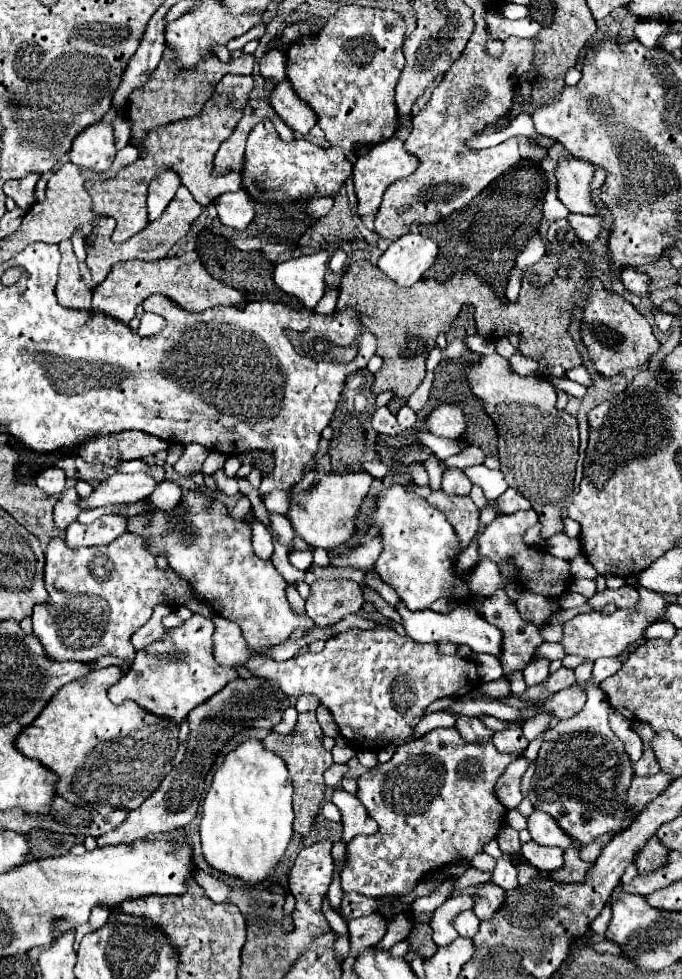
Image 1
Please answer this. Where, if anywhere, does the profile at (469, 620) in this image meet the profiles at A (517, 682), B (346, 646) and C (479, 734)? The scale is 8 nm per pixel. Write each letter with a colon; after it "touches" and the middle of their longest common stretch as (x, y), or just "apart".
A: apart
B: touches (419, 641)
C: apart

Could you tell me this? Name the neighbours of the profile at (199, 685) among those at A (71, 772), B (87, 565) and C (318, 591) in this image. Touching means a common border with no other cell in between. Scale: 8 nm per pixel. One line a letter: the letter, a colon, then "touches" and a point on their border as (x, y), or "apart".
A: touches (137, 704)
B: touches (132, 664)
C: apart

